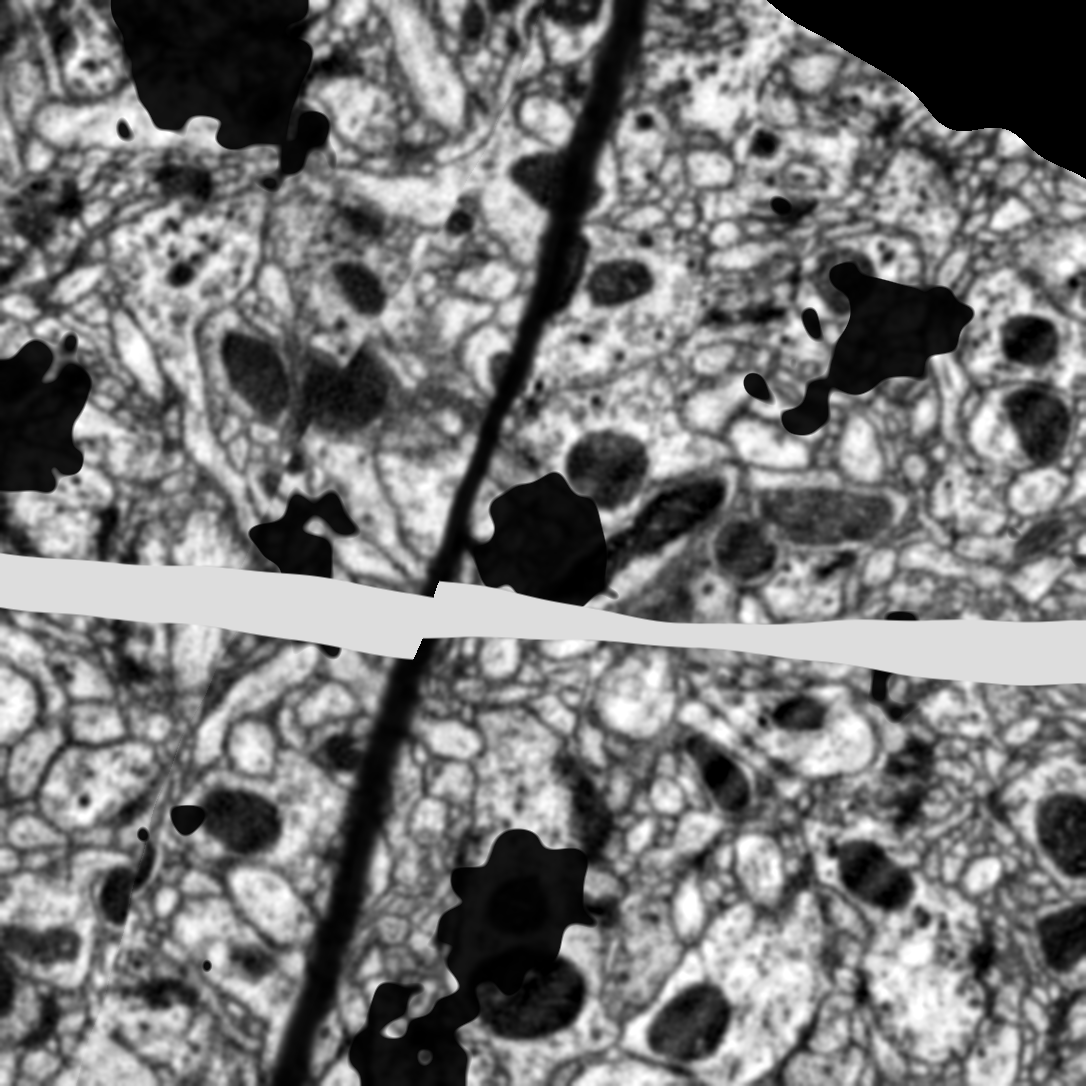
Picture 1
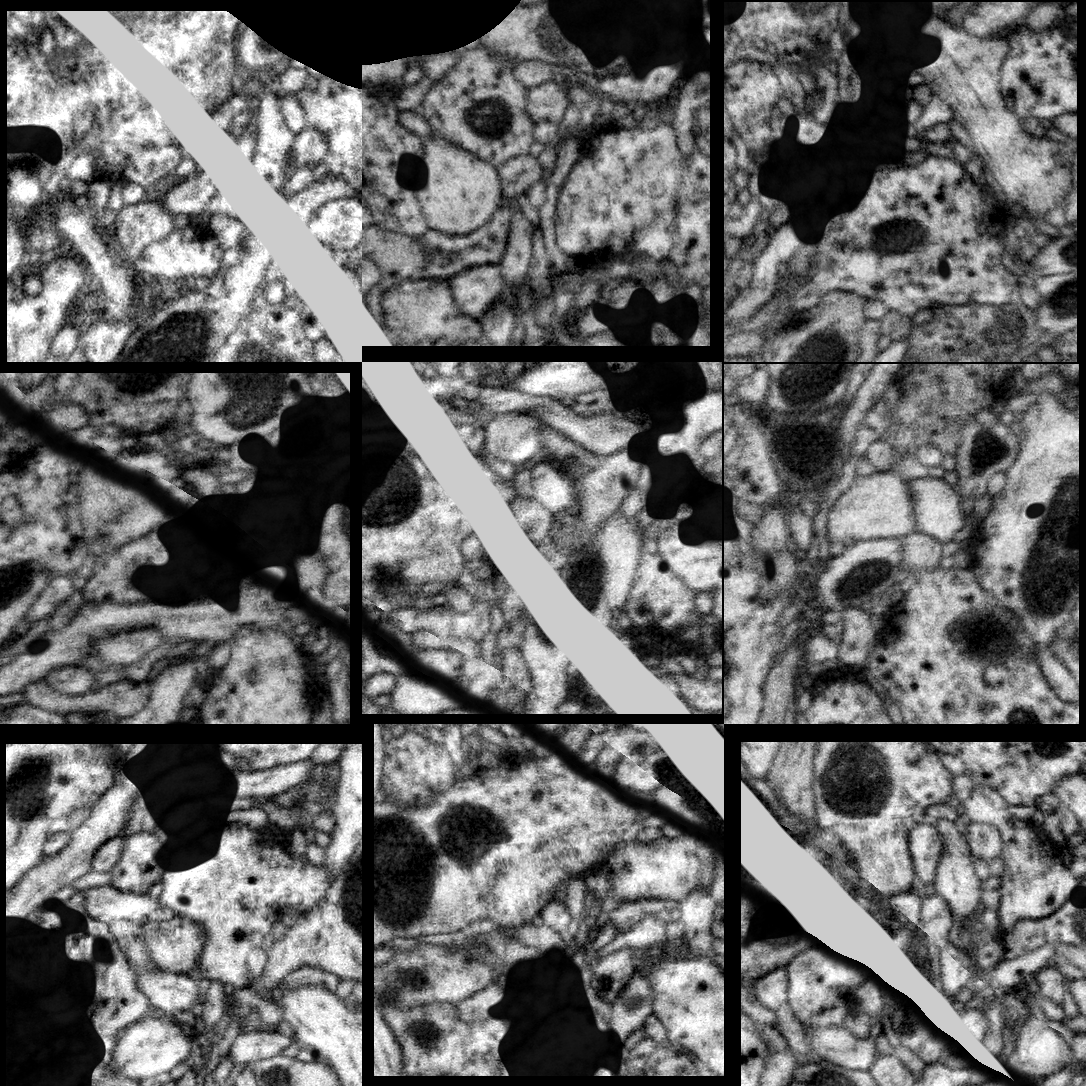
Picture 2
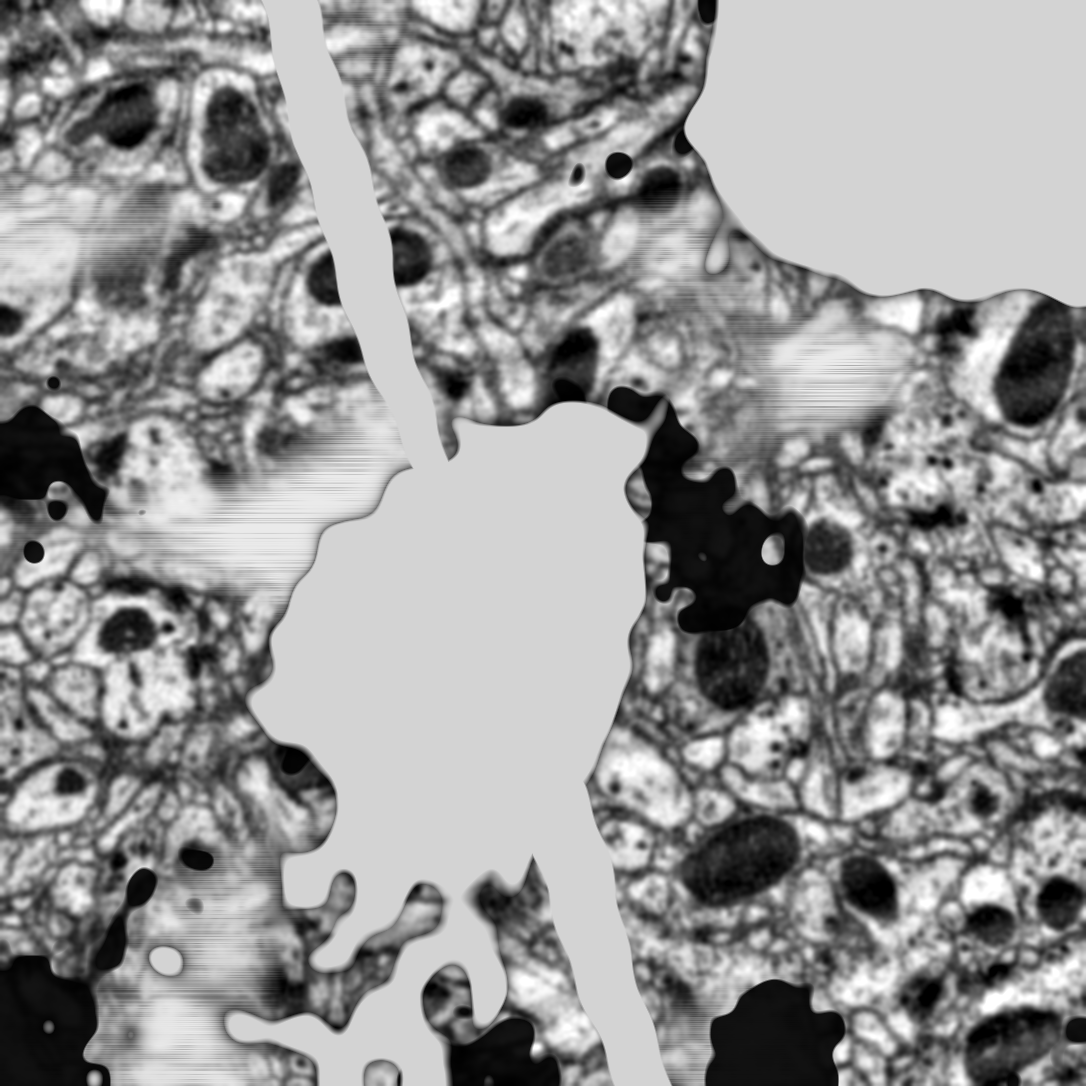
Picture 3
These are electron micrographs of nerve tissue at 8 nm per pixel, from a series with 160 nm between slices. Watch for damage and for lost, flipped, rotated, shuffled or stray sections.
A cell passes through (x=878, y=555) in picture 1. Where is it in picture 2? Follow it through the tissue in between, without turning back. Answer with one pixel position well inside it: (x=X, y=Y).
(x=839, y=1046)

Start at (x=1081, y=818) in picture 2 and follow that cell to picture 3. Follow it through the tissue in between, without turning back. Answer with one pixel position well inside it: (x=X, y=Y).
(x=1021, y=554)

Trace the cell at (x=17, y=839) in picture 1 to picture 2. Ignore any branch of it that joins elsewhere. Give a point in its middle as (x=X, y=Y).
(x=362, y=275)

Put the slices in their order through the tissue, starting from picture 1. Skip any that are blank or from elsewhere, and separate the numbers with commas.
1, 2, 3

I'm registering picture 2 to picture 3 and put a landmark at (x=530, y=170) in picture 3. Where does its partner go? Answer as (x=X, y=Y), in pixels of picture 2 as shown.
(x=541, y=376)

